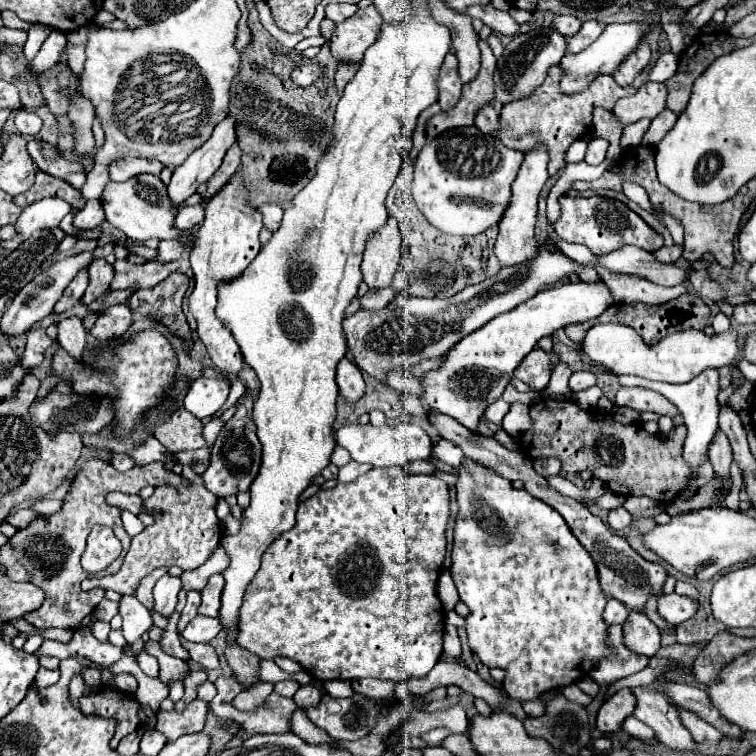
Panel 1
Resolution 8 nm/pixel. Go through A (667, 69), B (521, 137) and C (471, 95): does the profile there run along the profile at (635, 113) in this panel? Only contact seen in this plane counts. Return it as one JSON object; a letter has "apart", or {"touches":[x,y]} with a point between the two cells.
{"A":{"touches":[656,81]},"B":{"touches":[622,97]},"C":"apart"}

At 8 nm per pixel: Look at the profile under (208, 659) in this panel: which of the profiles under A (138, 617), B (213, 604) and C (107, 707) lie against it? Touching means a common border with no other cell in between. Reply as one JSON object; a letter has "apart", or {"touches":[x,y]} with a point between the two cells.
{"A":"apart","B":"apart","C":"apart"}

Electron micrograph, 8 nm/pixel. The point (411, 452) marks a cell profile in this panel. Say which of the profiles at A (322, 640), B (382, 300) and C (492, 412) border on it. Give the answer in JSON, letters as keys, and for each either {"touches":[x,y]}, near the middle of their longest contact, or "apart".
{"A":{"touches":[387,466]},"B":"apart","C":"apart"}

